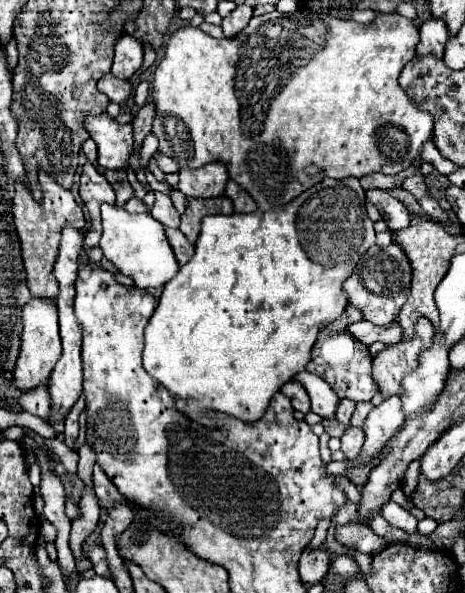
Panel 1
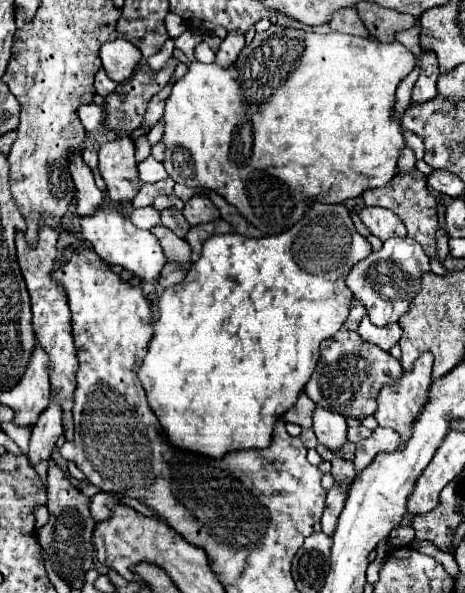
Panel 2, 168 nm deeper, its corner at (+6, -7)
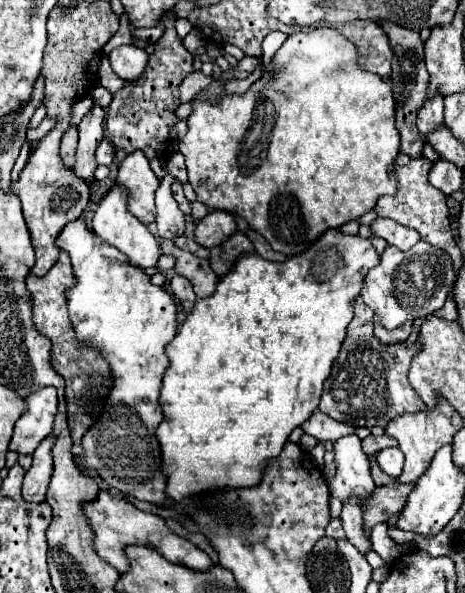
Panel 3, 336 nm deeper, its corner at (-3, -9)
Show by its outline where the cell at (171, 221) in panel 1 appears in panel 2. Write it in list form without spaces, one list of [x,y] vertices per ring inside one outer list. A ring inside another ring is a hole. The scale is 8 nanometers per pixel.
[[[158,224],[152,228],[154,236],[160,240],[160,246],[164,248],[164,254],[168,260],[178,262],[180,266],[186,266],[190,262],[190,246],[186,240],[178,238],[170,228],[164,224]]]

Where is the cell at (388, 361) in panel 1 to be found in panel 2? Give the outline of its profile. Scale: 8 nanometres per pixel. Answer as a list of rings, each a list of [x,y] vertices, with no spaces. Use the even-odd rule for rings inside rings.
[[[424,352],[416,362],[412,370],[404,370],[402,376],[392,384],[392,386],[384,386],[376,398],[378,402],[378,410],[376,410],[376,420],[380,426],[388,426],[394,428],[396,432],[400,432],[402,438],[408,438],[408,430],[412,426],[412,418],[416,418],[416,414],[420,414],[420,406],[424,406],[424,394],[428,394],[428,386],[432,382],[430,372],[432,372],[432,354]]]

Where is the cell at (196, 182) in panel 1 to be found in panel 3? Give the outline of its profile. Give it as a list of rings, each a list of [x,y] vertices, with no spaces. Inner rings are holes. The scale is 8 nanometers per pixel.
[[[213,210],[209,216],[197,222],[193,236],[199,246],[215,248],[215,246],[221,246],[229,236],[233,236],[233,232],[237,232],[237,224],[233,216],[221,210]]]

